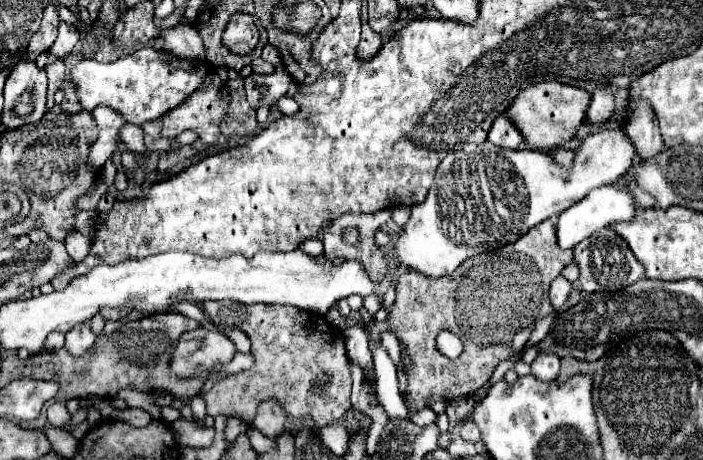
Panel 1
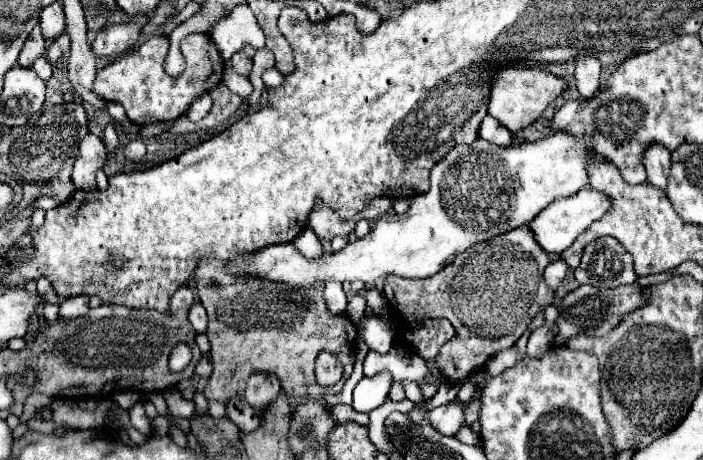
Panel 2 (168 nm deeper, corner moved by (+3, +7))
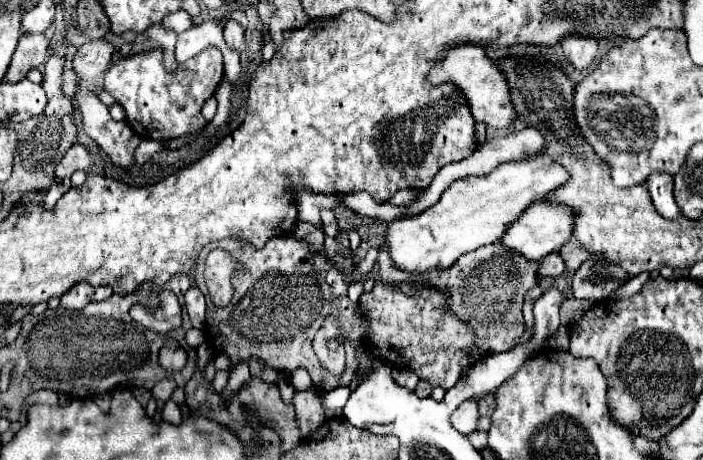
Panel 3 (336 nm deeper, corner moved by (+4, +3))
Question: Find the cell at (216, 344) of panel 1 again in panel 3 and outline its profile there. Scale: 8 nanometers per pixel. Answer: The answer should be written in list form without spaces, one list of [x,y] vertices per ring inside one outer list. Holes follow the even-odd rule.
[[[190,287],[186,293],[186,311],[190,315],[190,321],[196,329],[204,329],[204,319],[206,319],[206,303],[204,295],[200,293],[198,287]]]

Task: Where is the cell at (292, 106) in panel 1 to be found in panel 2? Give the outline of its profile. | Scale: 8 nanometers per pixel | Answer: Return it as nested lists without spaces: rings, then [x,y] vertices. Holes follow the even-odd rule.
[[[227,69],[227,71],[225,71],[223,83],[225,83],[233,93],[237,93],[239,97],[249,97],[251,91],[253,91],[253,85],[249,83],[249,79],[243,77],[243,75],[239,75],[239,73],[235,73],[233,69]]]

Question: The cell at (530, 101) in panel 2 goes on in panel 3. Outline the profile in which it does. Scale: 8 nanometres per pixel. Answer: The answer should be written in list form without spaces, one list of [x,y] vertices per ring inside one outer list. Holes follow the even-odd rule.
[[[460,45],[460,47],[448,49],[446,57],[430,73],[430,81],[432,83],[442,83],[442,81],[454,83],[466,95],[474,119],[482,121],[490,127],[508,129],[508,127],[512,127],[512,123],[518,117],[516,109],[512,105],[512,95],[510,95],[510,85],[508,85],[506,75],[500,71],[500,67],[496,63],[492,63],[488,59],[486,51],[478,45]]]

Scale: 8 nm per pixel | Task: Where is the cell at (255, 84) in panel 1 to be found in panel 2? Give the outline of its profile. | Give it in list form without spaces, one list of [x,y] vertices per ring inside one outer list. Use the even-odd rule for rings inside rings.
[[[237,51],[229,61],[225,61],[225,67],[233,67],[237,73],[249,77],[251,67],[253,67],[253,61],[243,51]]]

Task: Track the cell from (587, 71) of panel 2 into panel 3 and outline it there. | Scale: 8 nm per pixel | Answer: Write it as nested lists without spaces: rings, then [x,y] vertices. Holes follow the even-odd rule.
[[[570,35],[570,39],[564,39],[560,45],[574,69],[584,71],[594,63],[598,51],[598,43],[594,39],[578,39],[578,35]]]

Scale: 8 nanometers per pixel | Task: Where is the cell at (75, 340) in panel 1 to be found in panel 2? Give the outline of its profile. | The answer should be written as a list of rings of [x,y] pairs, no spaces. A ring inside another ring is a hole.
[[[77,295],[77,297],[69,297],[59,305],[59,317],[61,319],[75,319],[75,317],[83,317],[89,311],[89,297],[87,295]]]

